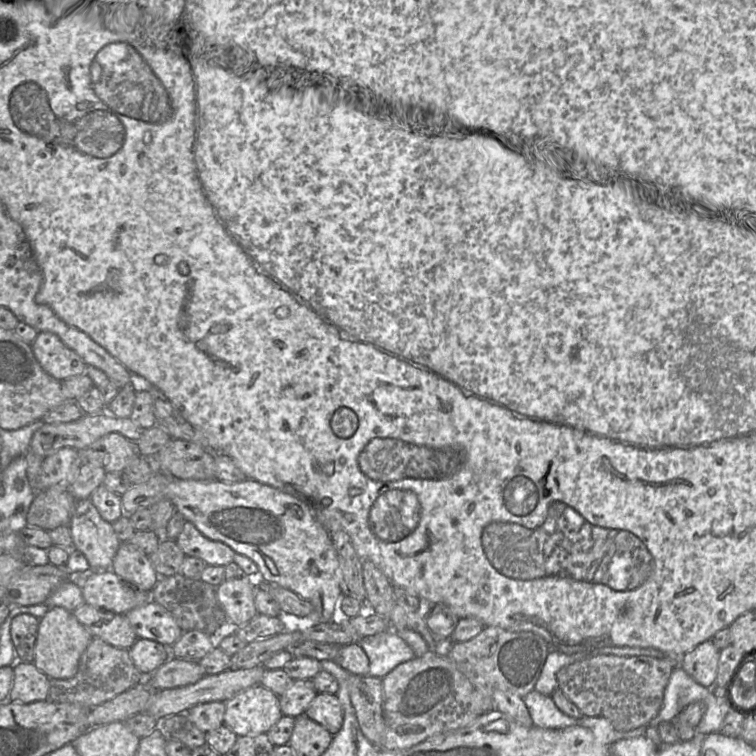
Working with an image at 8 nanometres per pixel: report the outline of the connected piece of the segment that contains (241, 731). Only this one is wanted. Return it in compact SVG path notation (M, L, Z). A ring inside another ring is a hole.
M258 684L226 701L224 725L237 736L267 733L283 716L279 696Z

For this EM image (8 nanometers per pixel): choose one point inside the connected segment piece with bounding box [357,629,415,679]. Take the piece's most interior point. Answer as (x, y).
(385, 650)

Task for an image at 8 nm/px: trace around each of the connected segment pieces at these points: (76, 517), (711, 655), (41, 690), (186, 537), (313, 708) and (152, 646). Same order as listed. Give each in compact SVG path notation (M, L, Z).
M89 499L78 500L69 524L73 547L84 554L91 570L111 570L122 543Z
M711 640L702 642L679 658L679 667L706 688L713 688L717 678L720 650Z
M16 661L9 701L32 703L48 700L49 678L33 662Z
M189 521L185 522L175 541L186 556L200 558L209 566L225 567L236 555L236 552L223 542L205 537Z
M318 693L304 715L323 726L332 735L337 734L343 725L342 705L335 694Z
M137 638L129 653L134 665L144 676L153 674L167 658L163 644L145 638Z

